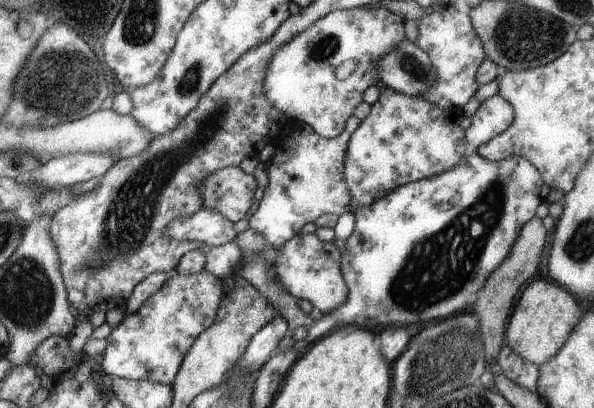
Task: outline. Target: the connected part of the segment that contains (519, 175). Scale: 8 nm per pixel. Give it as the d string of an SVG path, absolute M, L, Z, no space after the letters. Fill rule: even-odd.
M494 95L489 97L480 103L479 108L471 118L471 125L467 130L464 130L466 151L461 157L461 160L449 171L441 173L431 178L421 179L406 185L397 187L393 192L388 192L383 198L376 200L370 207L361 207L354 215L356 216L355 230L345 241L345 252L341 253L341 268L344 275L344 280L348 286L348 298L340 304L336 310L331 312L322 313L321 318L313 318L311 313L305 313L299 305L297 305L297 299L290 295L287 291L284 291L277 283L275 267L270 267L266 258L261 253L250 254L244 258L242 262L243 276L247 282L251 282L257 290L259 290L261 296L268 298L269 302L272 302L273 306L279 309L280 315L288 320L288 332L284 336L283 342L278 346L279 351L285 351L286 349L295 349L299 352L300 356L303 356L308 349L316 343L319 339L323 338L325 334L334 331L342 325L355 325L364 329L386 329L387 327L407 326L419 324L421 320L437 320L437 318L446 319L450 316L456 315L463 311L472 310L475 300L477 300L478 292L483 288L483 285L487 282L489 275L509 256L511 252L510 248L513 248L515 241L518 239L519 231L522 226L531 220L535 216L535 210L541 202L547 200L549 194L549 186L544 183L541 173L533 166L528 160L521 157L511 157L510 159L503 159L500 161L494 161L486 159L480 155L480 146L487 144L492 138L495 138L498 134L505 132L514 119L514 110L511 104L509 104L502 96ZM297 326L305 326L307 328L307 337L302 341L293 340L293 330Z

